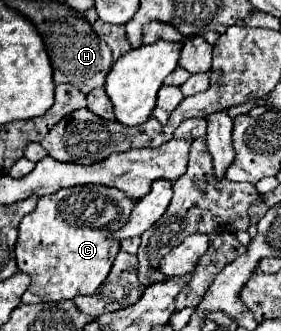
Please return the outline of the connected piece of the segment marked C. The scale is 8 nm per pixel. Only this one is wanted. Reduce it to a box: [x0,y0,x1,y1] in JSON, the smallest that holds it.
[16,185,136,303]

